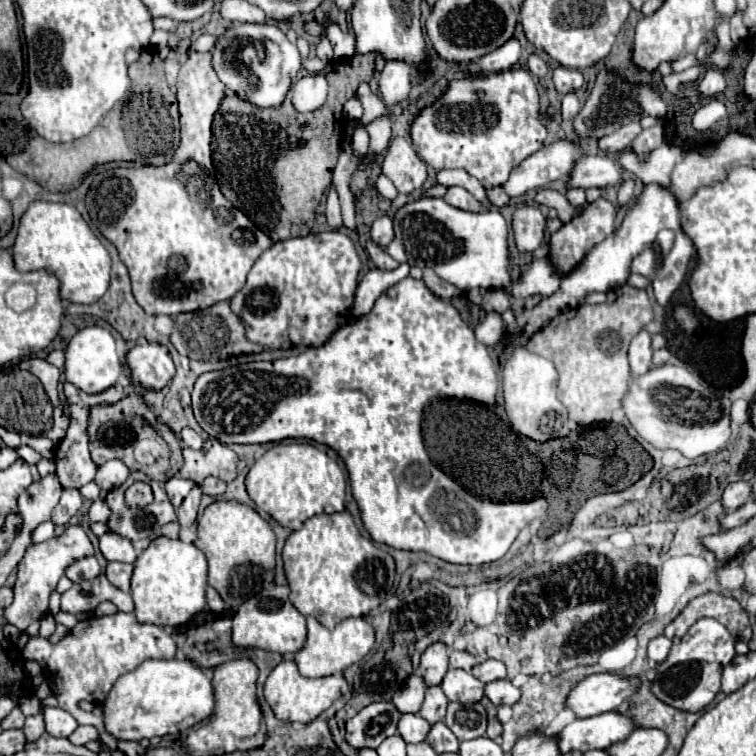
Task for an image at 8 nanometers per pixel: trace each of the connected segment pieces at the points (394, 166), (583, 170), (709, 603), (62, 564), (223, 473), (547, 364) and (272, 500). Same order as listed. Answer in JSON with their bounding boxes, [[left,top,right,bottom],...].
[[384,138,428,194],[566,154,620,188],[664,592,752,642],[4,526,94,632],[180,438,238,484],[502,346,564,442],[246,444,346,530]]

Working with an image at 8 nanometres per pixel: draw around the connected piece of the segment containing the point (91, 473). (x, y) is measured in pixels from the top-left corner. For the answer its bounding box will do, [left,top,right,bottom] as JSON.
[54,382,124,488]

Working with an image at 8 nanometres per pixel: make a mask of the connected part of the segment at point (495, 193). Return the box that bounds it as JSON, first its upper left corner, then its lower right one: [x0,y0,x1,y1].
[486,186,508,208]

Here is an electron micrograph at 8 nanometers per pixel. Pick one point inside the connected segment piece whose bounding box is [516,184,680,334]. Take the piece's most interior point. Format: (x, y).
(607, 266)

